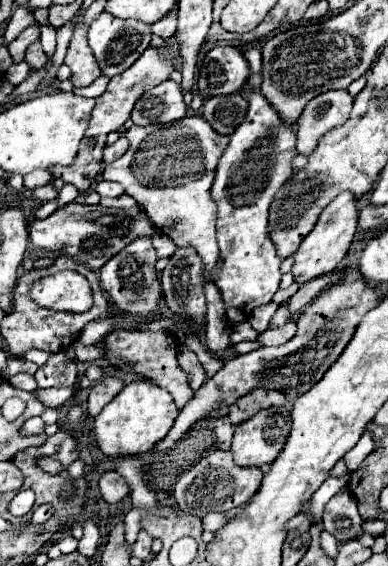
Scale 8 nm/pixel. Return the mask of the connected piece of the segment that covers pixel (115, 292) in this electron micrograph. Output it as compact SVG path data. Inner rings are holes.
M143 236L141 240L133 240L127 244L117 256L107 260L99 270L99 280L103 288L109 292L111 300L127 314L133 314L135 318L153 318L157 310L157 300L161 296L161 282L155 270L157 252L151 244L149 236Z

